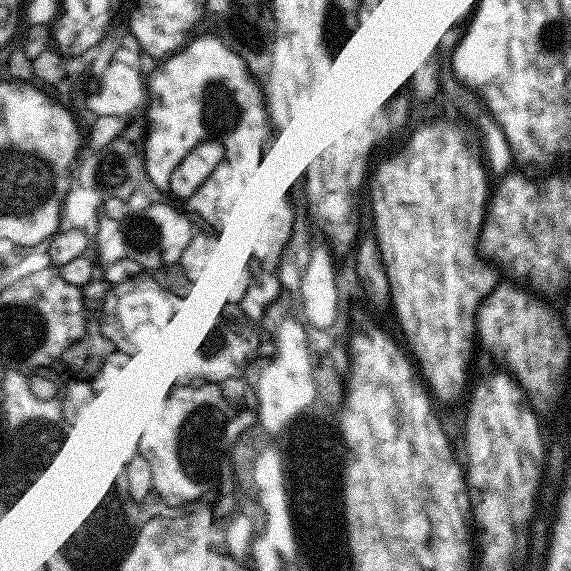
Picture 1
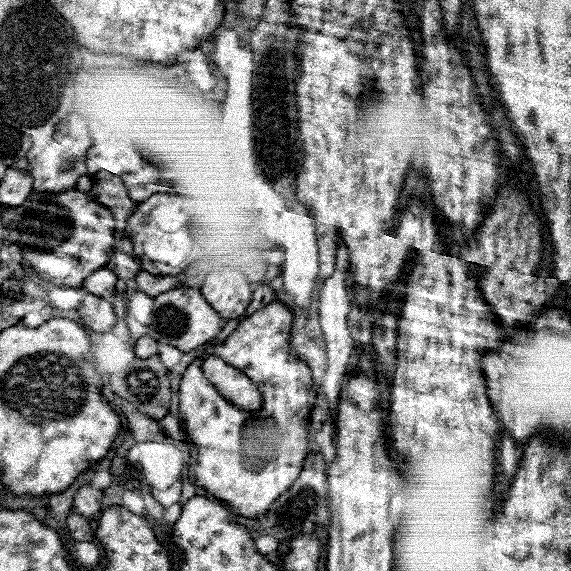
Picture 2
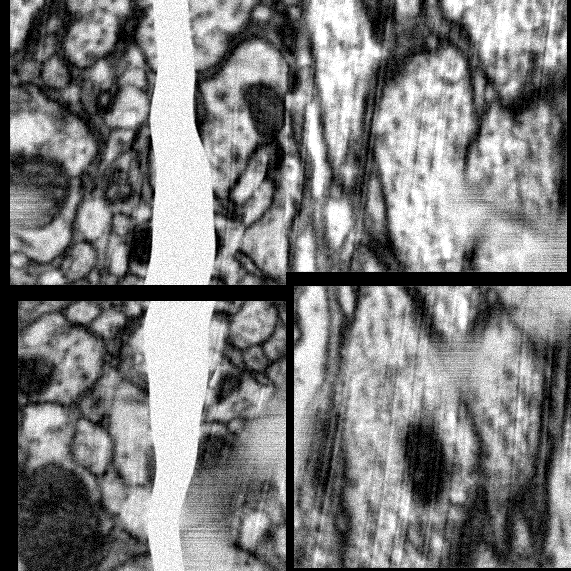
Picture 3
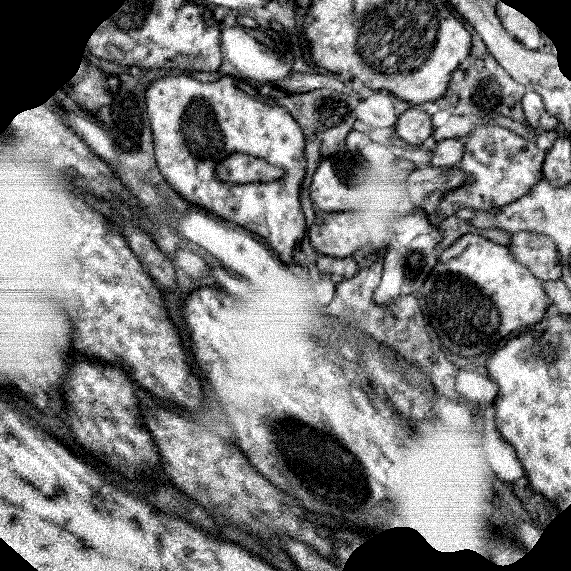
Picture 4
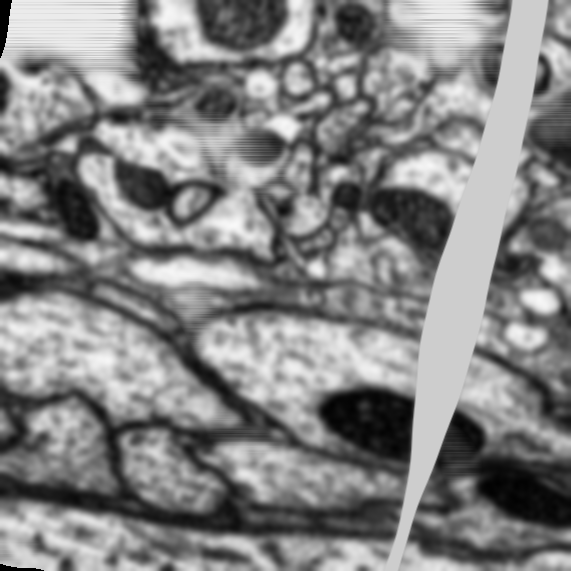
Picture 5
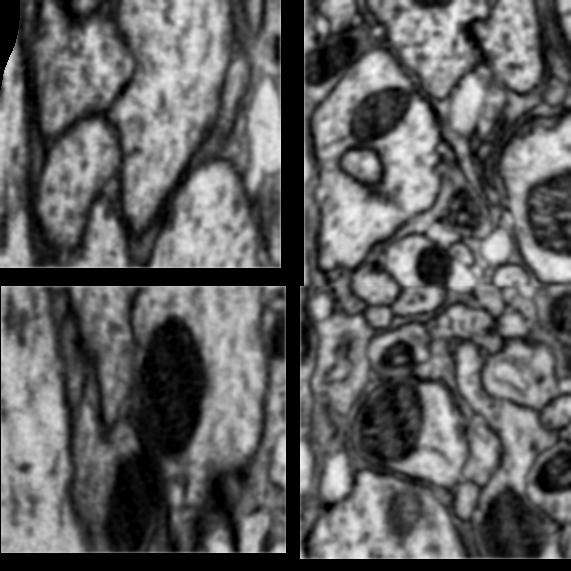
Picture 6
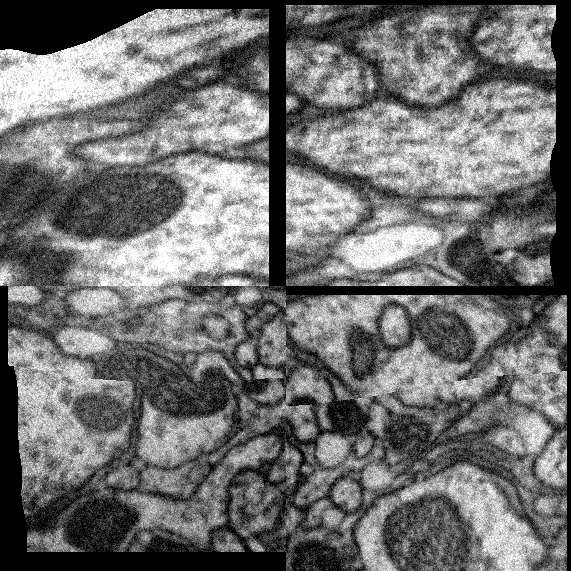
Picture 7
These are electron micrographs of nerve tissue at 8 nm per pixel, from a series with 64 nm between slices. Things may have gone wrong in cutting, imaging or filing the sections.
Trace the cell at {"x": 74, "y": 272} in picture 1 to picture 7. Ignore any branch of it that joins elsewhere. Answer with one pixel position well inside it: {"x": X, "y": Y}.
{"x": 290, "y": 517}

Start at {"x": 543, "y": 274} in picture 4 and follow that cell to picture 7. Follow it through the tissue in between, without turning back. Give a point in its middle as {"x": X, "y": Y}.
{"x": 181, "y": 483}

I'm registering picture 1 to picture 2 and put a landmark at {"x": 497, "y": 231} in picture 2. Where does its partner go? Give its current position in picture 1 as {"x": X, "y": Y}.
{"x": 523, "y": 348}

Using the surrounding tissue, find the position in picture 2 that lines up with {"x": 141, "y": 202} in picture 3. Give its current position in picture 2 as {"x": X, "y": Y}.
{"x": 169, "y": 367}

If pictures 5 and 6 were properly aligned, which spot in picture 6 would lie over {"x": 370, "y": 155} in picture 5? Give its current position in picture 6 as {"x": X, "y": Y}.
{"x": 446, "y": 367}

